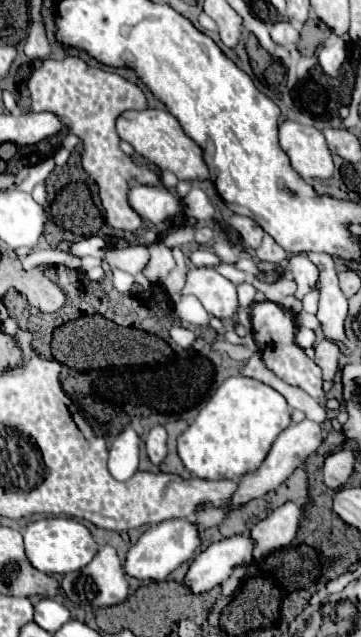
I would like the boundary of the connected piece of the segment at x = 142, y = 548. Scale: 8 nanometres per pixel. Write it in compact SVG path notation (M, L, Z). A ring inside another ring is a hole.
M171 518L161 524L151 526L127 552L123 570L131 578L139 580L165 580L175 568L179 568L183 562L191 560L195 550L199 548L199 530L193 526L193 522L183 520L183 518Z

